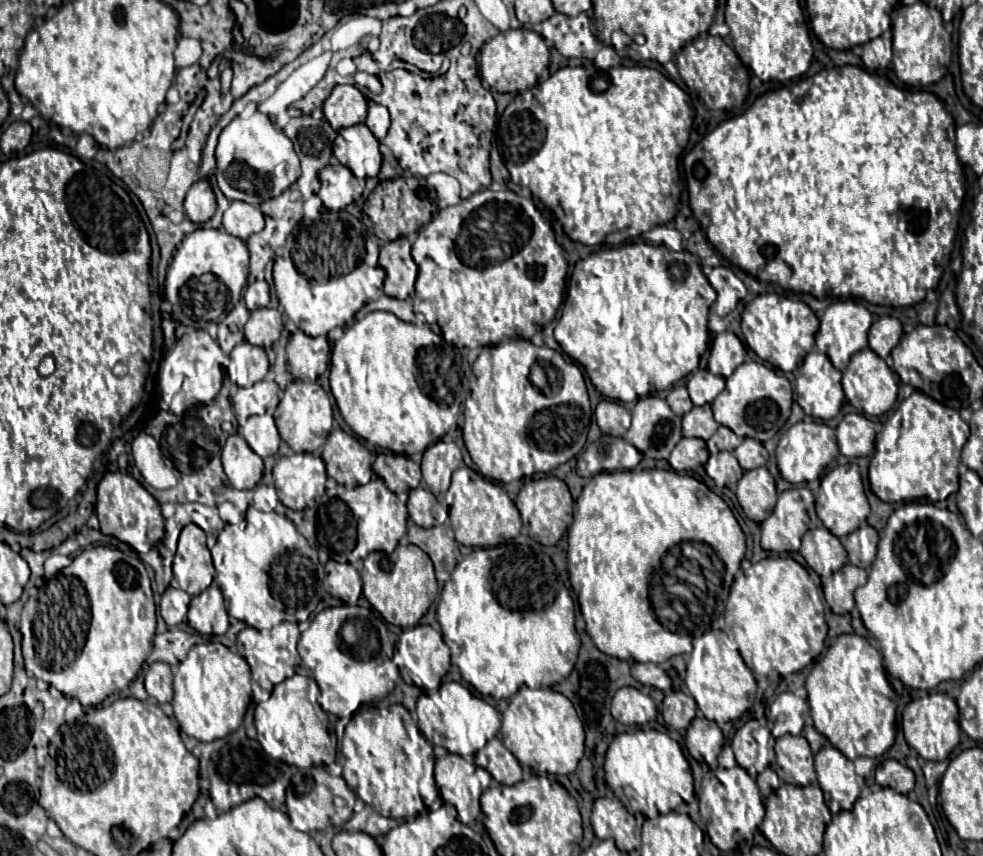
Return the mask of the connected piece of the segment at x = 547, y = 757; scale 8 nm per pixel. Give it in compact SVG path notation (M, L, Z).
M520 687L502 713L502 741L522 765L532 767L538 775L568 775L576 769L585 750L585 731L574 705L562 693L552 689Z

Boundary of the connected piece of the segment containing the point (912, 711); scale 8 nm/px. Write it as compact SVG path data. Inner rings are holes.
M934 693L934 695L928 695L928 697L908 703L902 711L902 733L904 733L906 743L912 749L916 749L922 759L926 759L926 761L948 759L960 741L956 701L944 693Z

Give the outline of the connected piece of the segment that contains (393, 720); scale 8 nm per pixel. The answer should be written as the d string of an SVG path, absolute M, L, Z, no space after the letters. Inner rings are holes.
M400 704L392 707L362 707L352 721L346 725L344 737L341 741L341 753L346 759L343 765L342 776L347 785L355 791L357 796L370 807L374 807L384 817L410 817L424 809L424 803L418 795L418 781L424 771L430 771L430 765L426 769L426 762L434 766L435 756L431 743L428 743L421 734L417 724L412 720L411 714Z

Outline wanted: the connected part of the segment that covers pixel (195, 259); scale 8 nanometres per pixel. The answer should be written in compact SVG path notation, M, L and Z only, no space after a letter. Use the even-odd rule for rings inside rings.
M200 227L186 235L174 253L164 281L164 298L172 305L172 317L196 329L224 321L242 297L248 279L248 259L246 243L224 229Z

